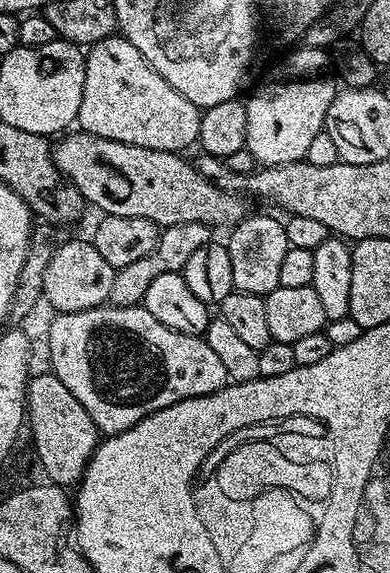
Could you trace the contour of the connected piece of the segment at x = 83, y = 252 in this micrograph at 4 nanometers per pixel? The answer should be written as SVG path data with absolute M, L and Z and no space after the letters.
M92 240L65 241L57 250L49 253L47 271L43 275L43 297L54 305L57 313L87 311L106 304L111 295L111 283L115 283L117 270L99 255Z

